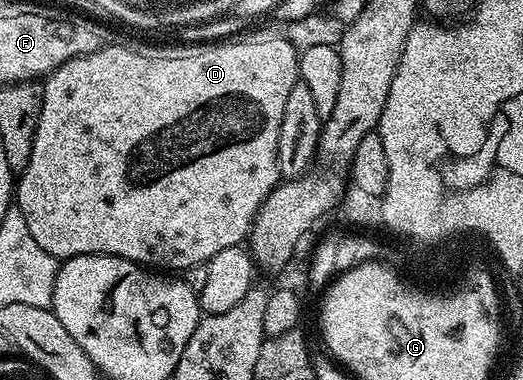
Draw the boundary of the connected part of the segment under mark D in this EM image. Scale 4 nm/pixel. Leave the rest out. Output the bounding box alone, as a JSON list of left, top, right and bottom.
[16,37,300,273]

